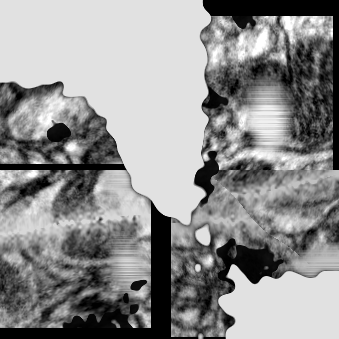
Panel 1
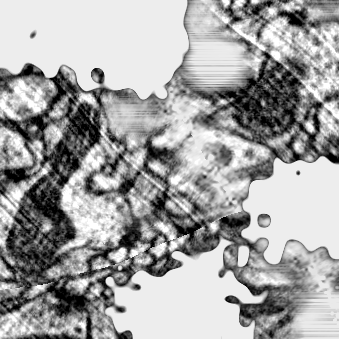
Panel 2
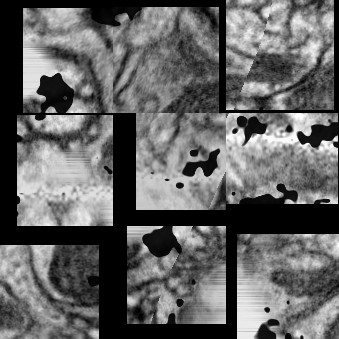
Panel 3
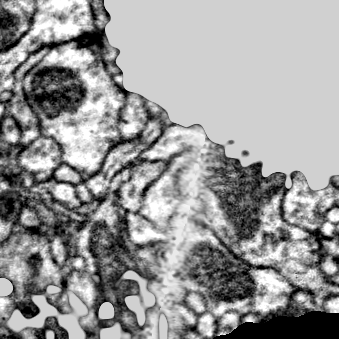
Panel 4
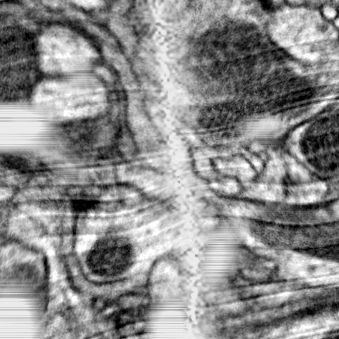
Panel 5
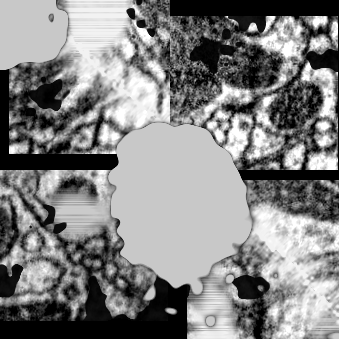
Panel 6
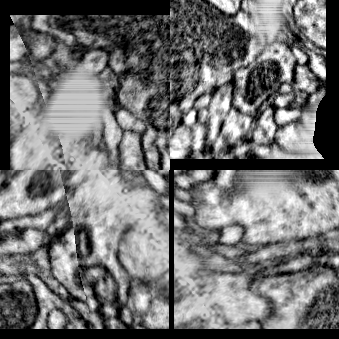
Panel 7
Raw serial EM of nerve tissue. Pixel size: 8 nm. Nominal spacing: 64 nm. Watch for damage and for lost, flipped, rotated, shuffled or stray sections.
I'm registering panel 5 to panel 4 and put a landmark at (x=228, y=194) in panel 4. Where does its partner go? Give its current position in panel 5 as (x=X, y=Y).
(x=261, y=109)

